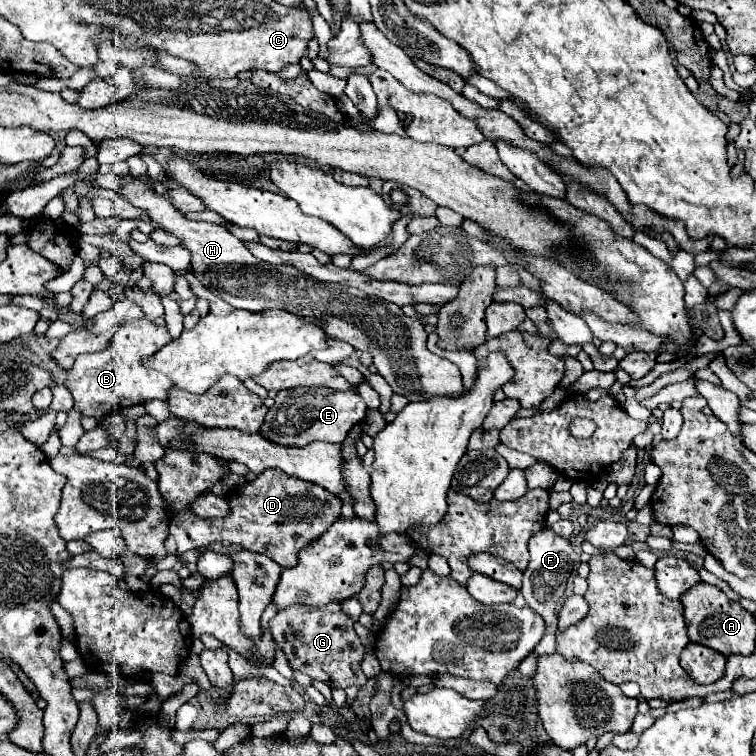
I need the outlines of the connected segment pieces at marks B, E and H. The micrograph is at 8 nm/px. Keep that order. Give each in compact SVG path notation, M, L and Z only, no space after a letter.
M138 319L122 325L104 351L76 357L76 363L64 381L64 387L74 397L74 409L78 409L80 415L102 419L124 407L148 403L152 399L166 399L172 387L170 379L154 369L142 367L142 359L154 355L170 341L172 337L164 327L158 327L148 319Z
M298 387L290 391L280 391L274 397L274 405L268 409L258 433L276 445L304 447L312 441L328 441L340 445L346 439L348 431L358 421L362 421L362 417L366 417L366 403L358 393L332 393L330 389L312 393L310 389Z
M126 181L122 195L136 207L144 209L148 217L160 223L168 233L182 239L182 245L192 251L192 267L198 281L224 301L230 301L230 305L250 311L274 307L286 309L288 313L298 313L298 317L318 317L328 337L346 341L354 349L368 351L374 357L376 369L388 381L392 391L406 397L410 403L430 401L430 397L444 395L458 397L464 393L460 369L448 359L428 351L424 325L418 319L404 315L398 305L378 297L368 297L354 287L318 281L296 267L258 261L246 249L246 245L222 225L190 221L162 195L148 189L144 181Z

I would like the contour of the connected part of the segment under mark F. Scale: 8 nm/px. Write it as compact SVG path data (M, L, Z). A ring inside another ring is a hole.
M550 527L540 529L534 533L528 541L528 551L530 551L530 563L528 569L524 571L524 583L522 583L522 595L528 601L528 607L532 607L536 613L542 615L546 621L546 633L540 640L534 651L518 665L518 673L522 677L532 677L537 669L537 659L542 655L553 654L556 652L556 632L558 617L556 611L562 605L562 595L566 589L566 581L570 577L570 571L574 569L572 561L572 545L568 539L556 535Z

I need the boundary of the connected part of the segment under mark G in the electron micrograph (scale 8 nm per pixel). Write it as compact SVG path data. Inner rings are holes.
M334 601L334 605L326 605L322 609L292 605L290 609L280 609L268 625L274 641L284 651L292 669L298 669L332 689L346 689L350 685L364 685L368 681L360 667L366 651L354 631L354 621L344 613L342 603Z

